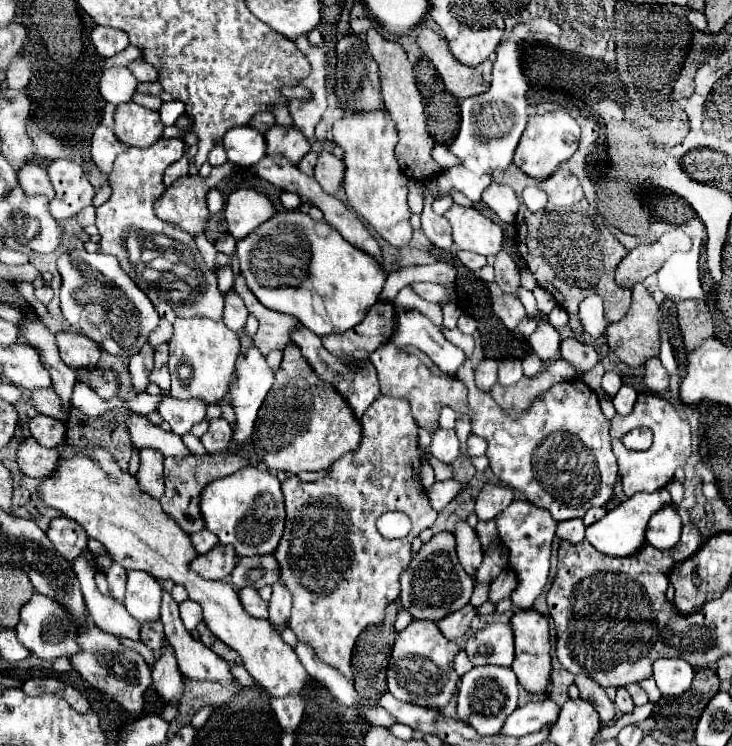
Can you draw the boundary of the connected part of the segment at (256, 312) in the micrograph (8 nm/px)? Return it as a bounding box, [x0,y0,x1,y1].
[232,272,302,354]

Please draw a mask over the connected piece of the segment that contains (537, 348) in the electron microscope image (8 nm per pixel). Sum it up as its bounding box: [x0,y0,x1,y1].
[528,324,560,362]

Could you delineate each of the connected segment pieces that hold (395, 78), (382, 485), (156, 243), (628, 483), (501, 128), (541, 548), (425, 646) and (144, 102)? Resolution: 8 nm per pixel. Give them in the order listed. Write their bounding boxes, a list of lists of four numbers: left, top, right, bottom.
[[366,30,442,180],[274,396,436,678],[96,138,224,322],[612,392,690,496],[438,26,528,202],[496,500,558,610],[386,620,460,710],[132,90,162,110]]

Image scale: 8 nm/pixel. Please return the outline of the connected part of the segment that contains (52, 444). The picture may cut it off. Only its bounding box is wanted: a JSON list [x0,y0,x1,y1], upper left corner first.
[30,414,68,448]

